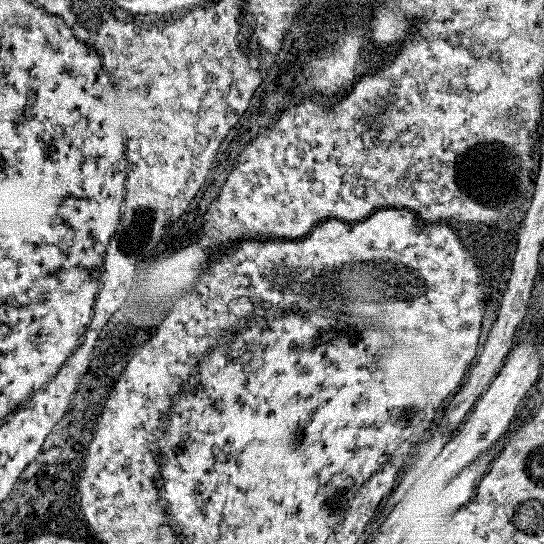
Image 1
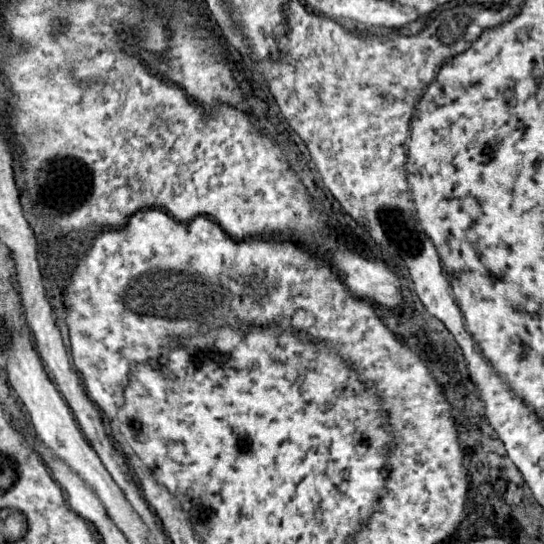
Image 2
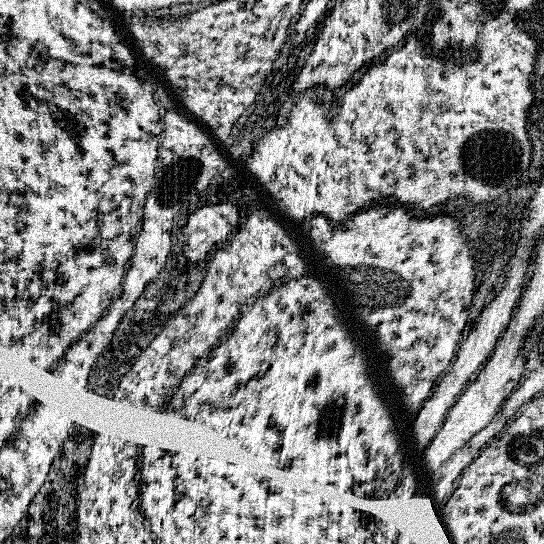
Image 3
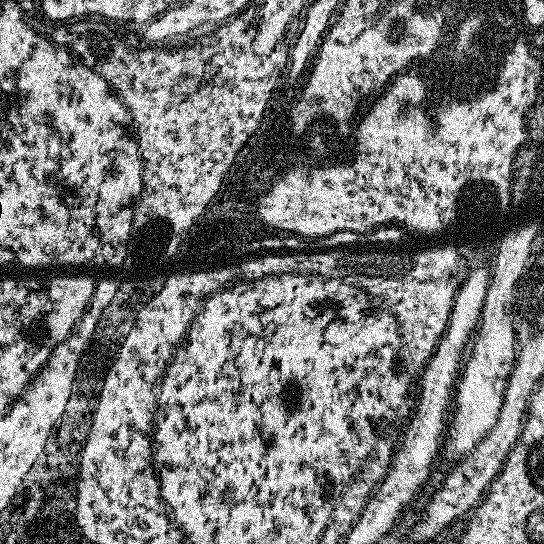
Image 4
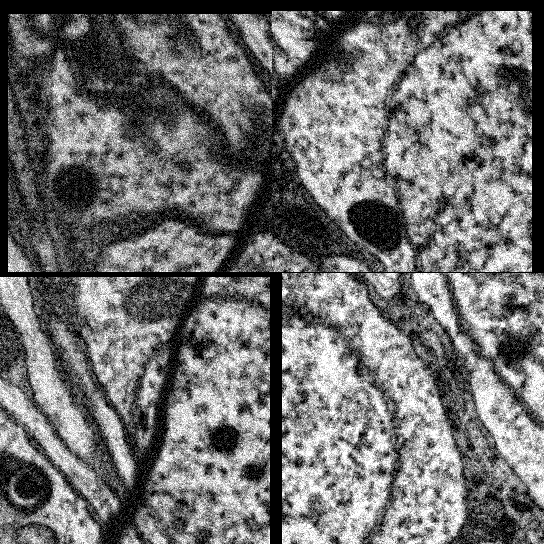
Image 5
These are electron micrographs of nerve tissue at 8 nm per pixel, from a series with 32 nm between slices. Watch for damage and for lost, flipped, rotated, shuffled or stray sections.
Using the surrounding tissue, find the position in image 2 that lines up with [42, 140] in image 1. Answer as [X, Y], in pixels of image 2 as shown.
[496, 144]

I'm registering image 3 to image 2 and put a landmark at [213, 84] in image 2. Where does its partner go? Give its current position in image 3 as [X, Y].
[333, 59]

